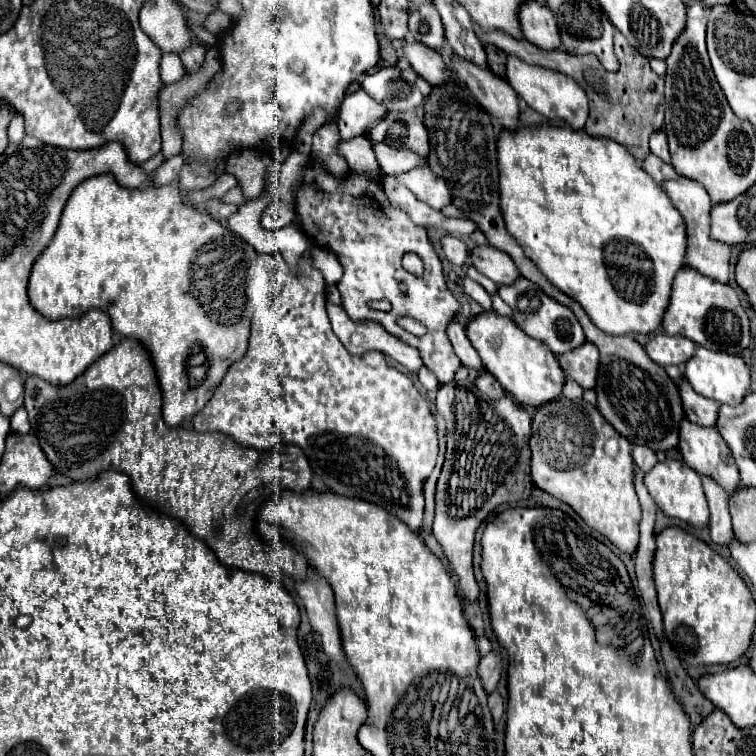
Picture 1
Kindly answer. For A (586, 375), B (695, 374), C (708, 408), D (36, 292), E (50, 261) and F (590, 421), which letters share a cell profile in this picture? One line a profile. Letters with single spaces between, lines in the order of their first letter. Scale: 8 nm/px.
A
B
C
D E
F

